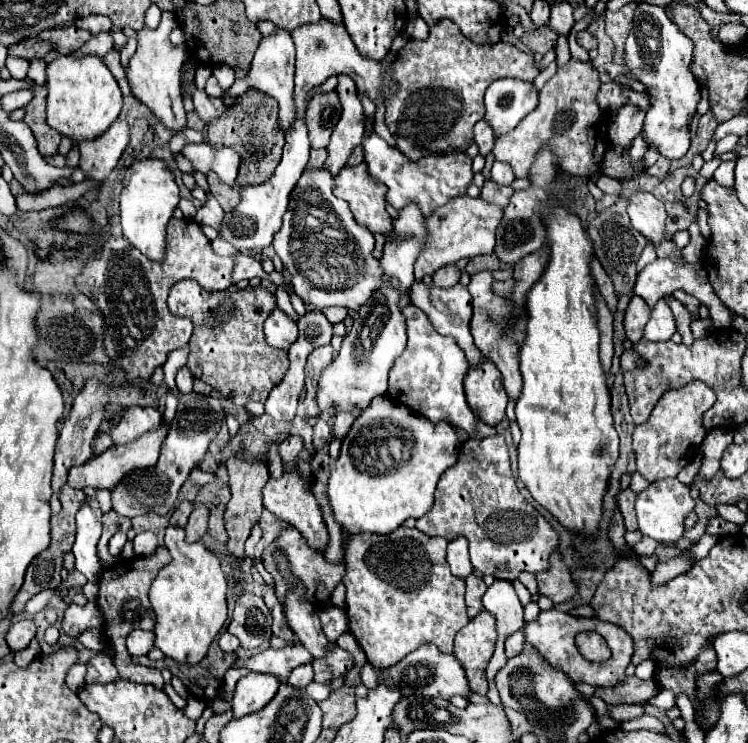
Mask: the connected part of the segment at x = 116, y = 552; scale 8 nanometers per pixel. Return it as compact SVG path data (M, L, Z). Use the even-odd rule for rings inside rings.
M117 532L117 534L109 540L109 554L111 554L113 558L119 558L125 542L127 542L127 536L125 536L123 532Z

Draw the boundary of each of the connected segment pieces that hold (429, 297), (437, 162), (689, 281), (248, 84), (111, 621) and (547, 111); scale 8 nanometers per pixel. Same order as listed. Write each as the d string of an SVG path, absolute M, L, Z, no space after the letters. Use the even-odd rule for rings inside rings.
M413 282L409 286L409 292L405 292L405 294L407 294L407 298L409 298L409 302L413 306L417 306L417 308L421 308L425 312L425 316L429 318L429 322L433 324L433 328L437 332L441 332L443 336L457 338L457 344L463 348L471 368L481 366L483 356L481 356L479 348L473 344L473 338L471 338L471 332L469 332L469 322L471 322L471 316L473 316L473 306L471 306L471 294L467 292L467 286L455 284L451 288L439 288L435 284Z
M375 132L363 138L363 148L369 174L387 186L385 202L395 210L403 210L409 204L417 204L421 212L429 216L435 208L445 206L451 198L465 194L467 186L473 180L471 158L467 156L467 152L449 152L445 156L423 156L421 160L409 160L397 148L381 140Z
M657 258L651 264L647 264L639 276L637 276L637 284L635 284L635 294L641 296L651 308L657 304L657 300L671 296L675 290L683 290L695 298L699 298L701 304L711 306L711 320L715 328L731 328L731 310L715 296L711 284L709 284L709 276L707 270L703 268L703 264L675 264L673 260L667 258Z
M277 30L273 36L267 36L261 40L253 56L249 74L245 78L235 80L235 84L229 88L229 94L241 96L247 90L259 90L267 96L273 96L279 102L279 126L283 132L289 132L297 116L297 108L293 104L293 72L295 72L295 46L293 46L291 34L287 30Z
M157 548L155 554L151 556L137 556L137 558L131 558L131 560L117 560L113 566L105 568L101 572L101 580L99 580L99 594L97 594L97 606L101 608L103 616L105 616L105 624L103 624L103 634L107 636L107 644L113 652L113 664L117 666L119 670L119 676L129 680L129 682L135 682L140 684L151 684L156 688L164 687L164 679L161 675L161 671L152 668L136 664L131 660L131 656L127 654L127 648L125 648L125 636L135 630L135 628L141 628L141 630L153 630L155 626L155 614L153 614L153 608L149 604L149 598L147 598L147 592L151 588L151 582L155 580L155 576L159 574L159 570L163 566L167 566L171 560L169 556L169 550L167 548Z
M573 59L558 68L557 74L539 92L537 108L509 136L499 136L495 142L495 158L509 162L517 178L529 176L535 156L545 148L553 152L559 172L591 178L601 170L605 152L611 146L607 138L607 114L597 104L597 90L601 86L597 70L590 61Z

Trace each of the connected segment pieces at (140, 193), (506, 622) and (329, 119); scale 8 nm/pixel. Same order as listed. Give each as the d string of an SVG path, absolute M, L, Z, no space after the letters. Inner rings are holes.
M143 158L133 162L123 176L121 190L121 226L125 238L153 260L163 260L165 254L165 226L177 208L179 186L175 184L173 172L159 158Z
M495 580L493 586L487 588L485 596L483 596L483 606L485 610L489 610L495 620L497 620L497 646L495 646L495 654L487 666L487 678L489 678L489 692L487 698L497 704L499 694L495 688L495 674L497 670L507 662L505 656L505 640L517 632L523 626L523 606L513 590L511 582L505 580Z
M337 92L313 96L305 112L305 124L309 130L311 148L325 148L329 144L329 136L341 116L341 104Z

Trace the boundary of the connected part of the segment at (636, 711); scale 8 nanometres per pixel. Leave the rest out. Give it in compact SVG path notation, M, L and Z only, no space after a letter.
M617 704L617 706L609 706L609 716L617 722L623 722L623 720L643 716L643 708L637 704L635 706L633 704Z

